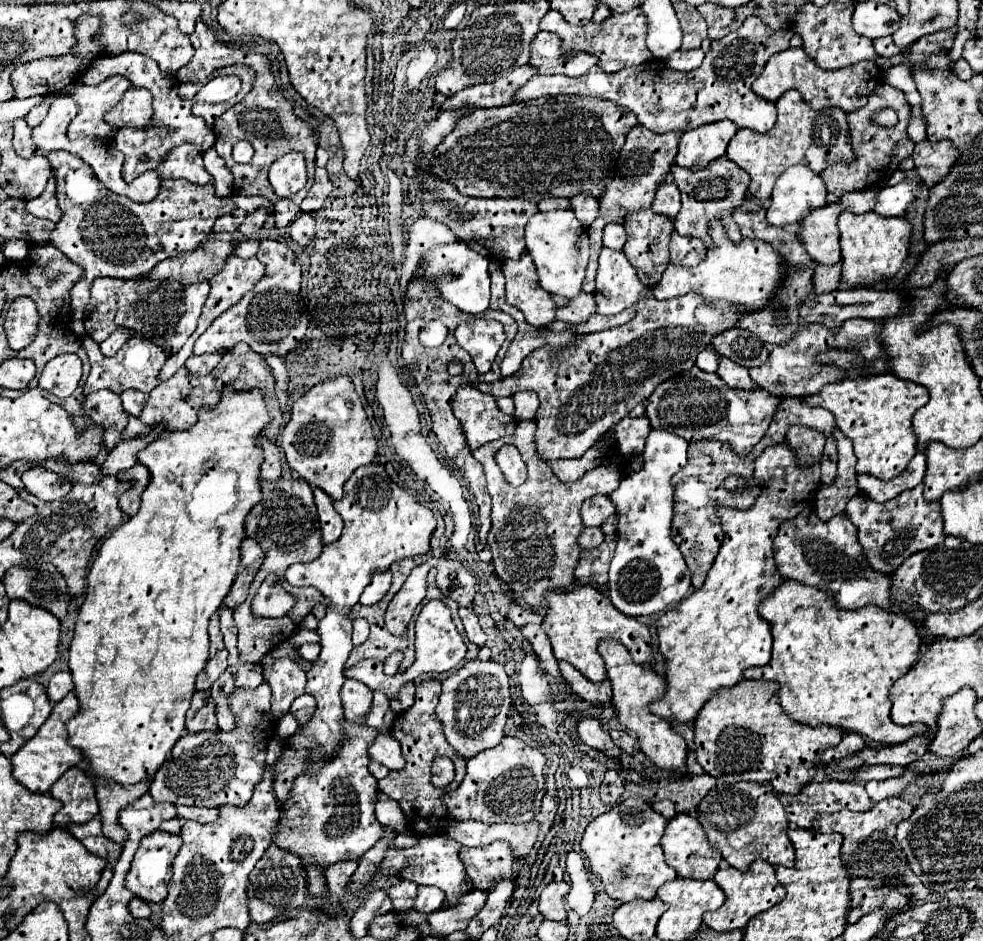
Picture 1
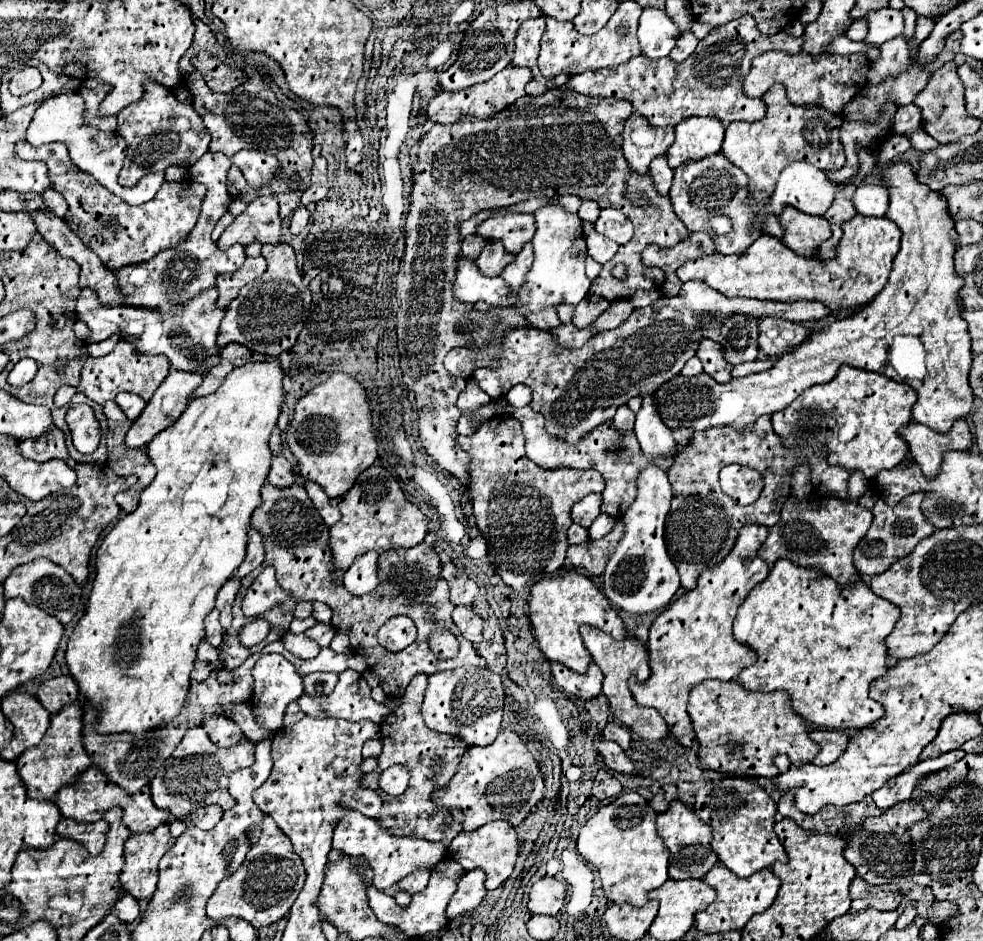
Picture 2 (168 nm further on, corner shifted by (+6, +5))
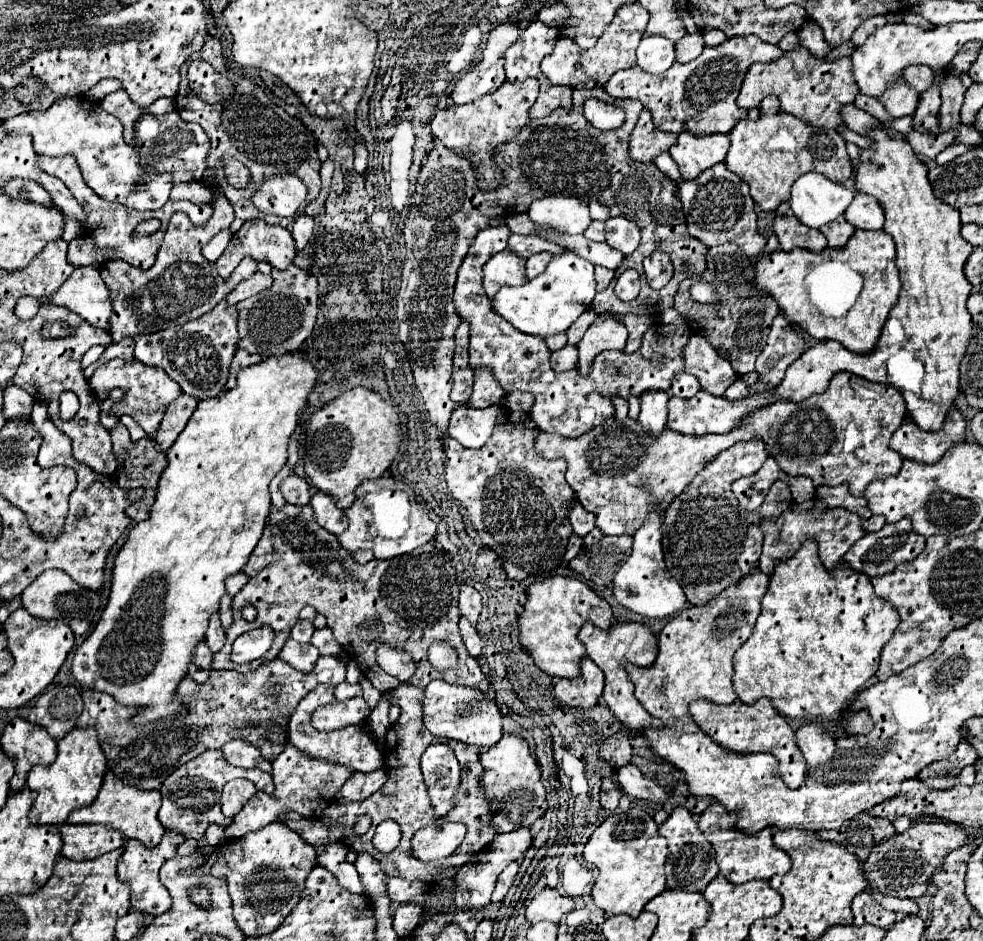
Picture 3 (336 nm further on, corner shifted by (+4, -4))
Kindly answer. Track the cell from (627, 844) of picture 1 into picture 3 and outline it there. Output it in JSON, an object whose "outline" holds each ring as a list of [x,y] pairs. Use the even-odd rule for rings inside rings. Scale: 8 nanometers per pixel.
{"outline":[[[633,807],[627,813],[615,813],[605,819],[589,837],[583,851],[585,861],[595,865],[599,871],[593,887],[595,905],[613,915],[625,913],[637,917],[647,901],[667,889],[667,853],[667,839],[659,835],[653,817],[645,809]]]}

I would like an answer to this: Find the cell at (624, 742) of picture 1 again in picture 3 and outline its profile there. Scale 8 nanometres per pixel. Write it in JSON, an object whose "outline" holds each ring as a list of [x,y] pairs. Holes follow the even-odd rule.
{"outline":[[[613,733],[601,745],[601,757],[613,767],[621,767],[623,763],[631,761],[631,741],[625,733]]]}

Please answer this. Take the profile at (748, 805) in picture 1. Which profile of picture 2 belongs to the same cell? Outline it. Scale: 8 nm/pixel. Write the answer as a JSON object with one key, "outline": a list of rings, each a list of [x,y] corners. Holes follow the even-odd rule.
{"outline":[[[725,778],[705,784],[697,792],[693,810],[705,824],[711,826],[711,846],[717,852],[719,862],[733,874],[747,878],[763,868],[771,868],[775,862],[787,862],[787,854],[773,830],[777,806],[755,778]]]}

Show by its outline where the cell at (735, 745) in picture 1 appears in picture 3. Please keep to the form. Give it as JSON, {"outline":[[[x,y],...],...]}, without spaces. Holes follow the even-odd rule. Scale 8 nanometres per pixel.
{"outline":[[[699,699],[699,701],[693,701],[689,705],[689,713],[691,713],[693,721],[699,725],[699,729],[705,735],[709,735],[715,743],[725,747],[727,751],[735,751],[735,753],[771,753],[771,755],[775,755],[781,763],[781,779],[785,781],[785,785],[789,789],[795,789],[805,781],[807,763],[803,759],[803,753],[797,747],[795,733],[793,733],[791,725],[785,721],[785,717],[781,717],[775,711],[771,701],[759,699],[753,705],[747,705],[747,703],[737,699],[731,705],[717,705],[713,701]]]}

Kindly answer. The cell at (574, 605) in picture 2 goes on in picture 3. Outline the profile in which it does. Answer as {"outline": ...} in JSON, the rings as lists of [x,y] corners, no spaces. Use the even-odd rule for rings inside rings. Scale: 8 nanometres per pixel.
{"outline":[[[551,577],[537,581],[527,589],[527,603],[519,615],[519,641],[521,647],[535,659],[535,665],[551,677],[575,679],[581,675],[581,661],[585,647],[577,639],[585,623],[607,631],[613,621],[613,611],[587,583],[573,577]]]}

